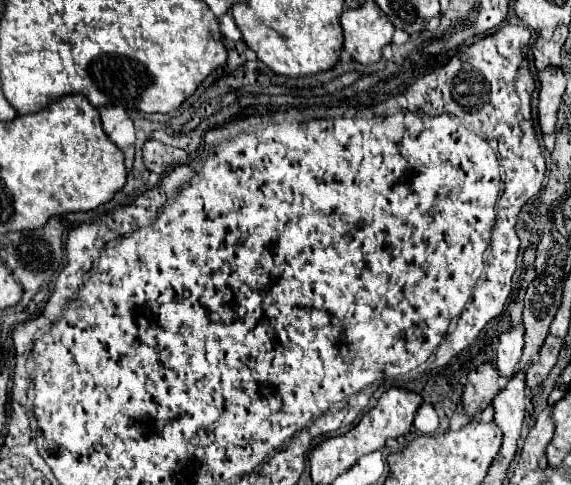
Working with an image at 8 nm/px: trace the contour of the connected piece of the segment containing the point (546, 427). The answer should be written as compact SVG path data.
M546 408L544 412L538 414L536 424L532 426L532 430L528 432L526 440L524 440L524 448L522 448L522 462L524 466L536 466L536 468L546 468L546 446L552 440L552 418L550 418L550 408Z

